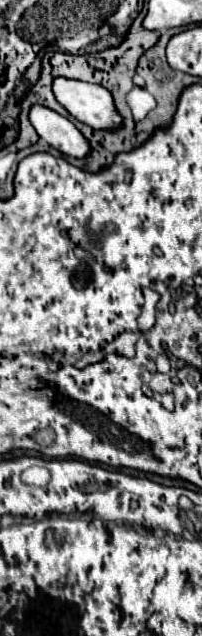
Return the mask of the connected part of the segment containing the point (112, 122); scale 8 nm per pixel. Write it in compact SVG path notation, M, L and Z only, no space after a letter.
M57 76L51 88L57 102L79 122L97 130L119 126L121 118L115 114L115 104L107 88L63 76Z

